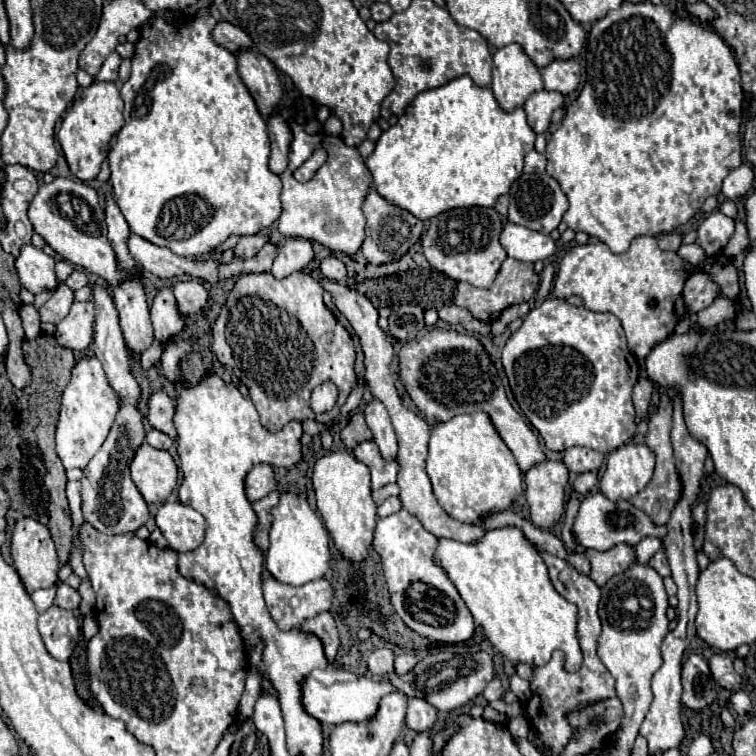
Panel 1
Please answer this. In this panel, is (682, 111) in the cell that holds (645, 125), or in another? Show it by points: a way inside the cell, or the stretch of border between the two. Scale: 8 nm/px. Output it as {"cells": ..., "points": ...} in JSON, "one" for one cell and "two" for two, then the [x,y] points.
{"cells":"one","points":[[650,117],[667,105]]}

